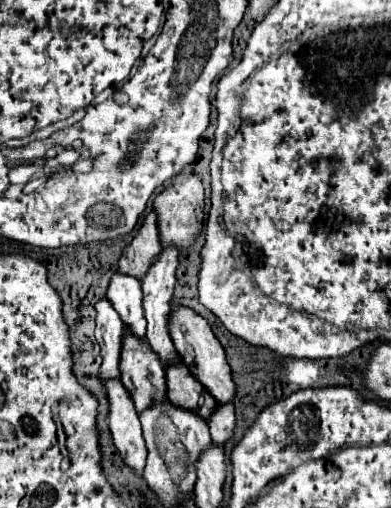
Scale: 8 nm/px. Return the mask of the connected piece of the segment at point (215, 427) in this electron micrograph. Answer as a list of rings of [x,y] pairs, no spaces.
[[[216,405],[210,413],[210,435],[216,445],[224,445],[234,433],[234,405]]]

